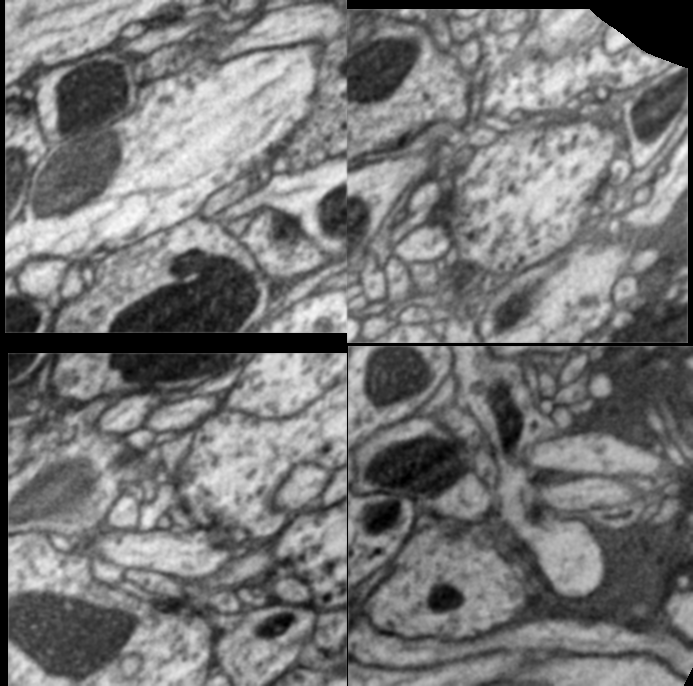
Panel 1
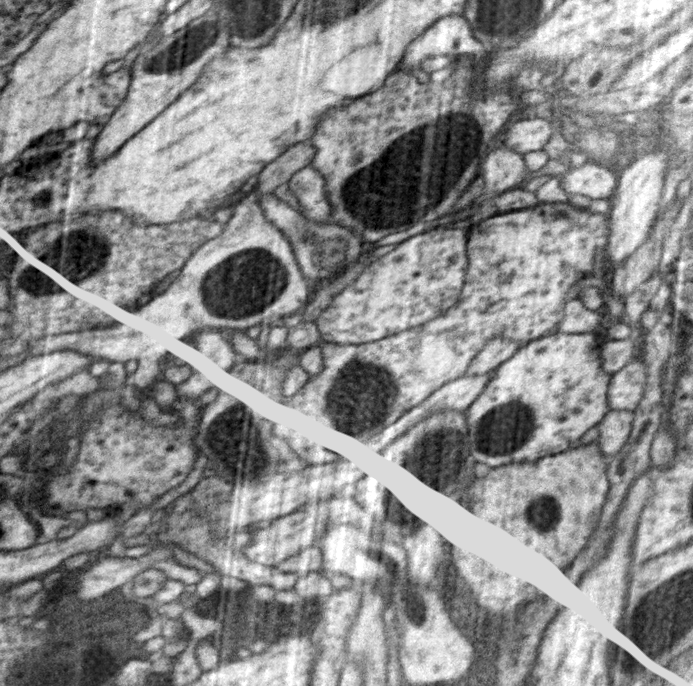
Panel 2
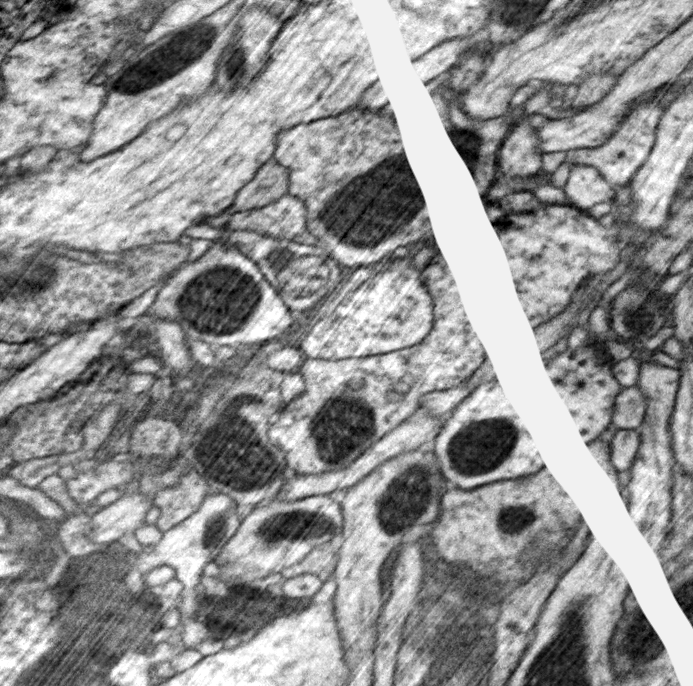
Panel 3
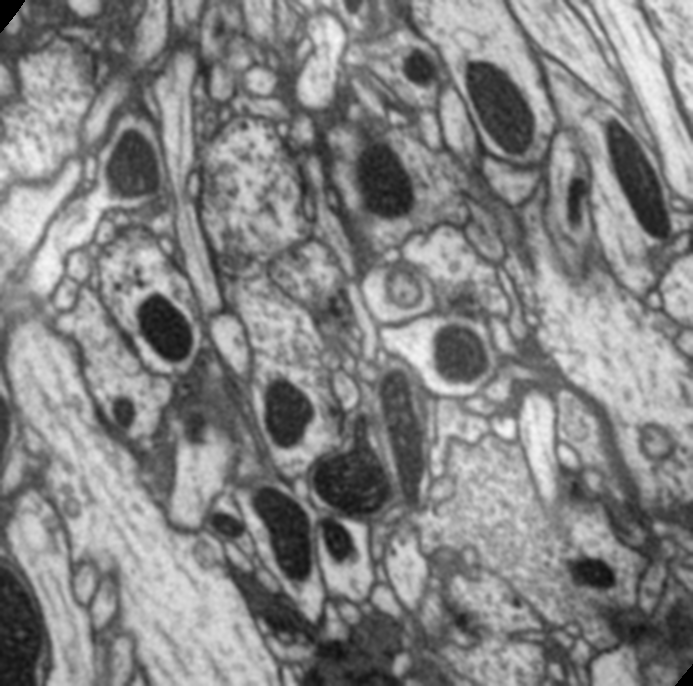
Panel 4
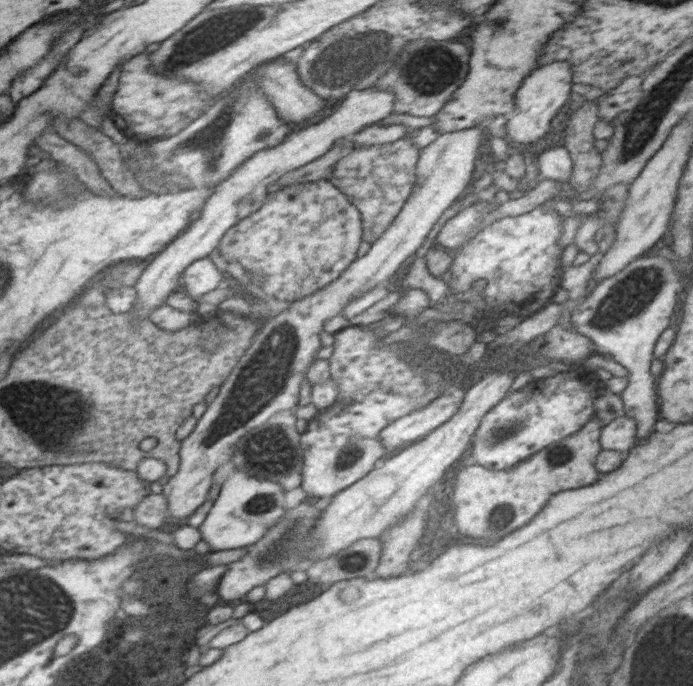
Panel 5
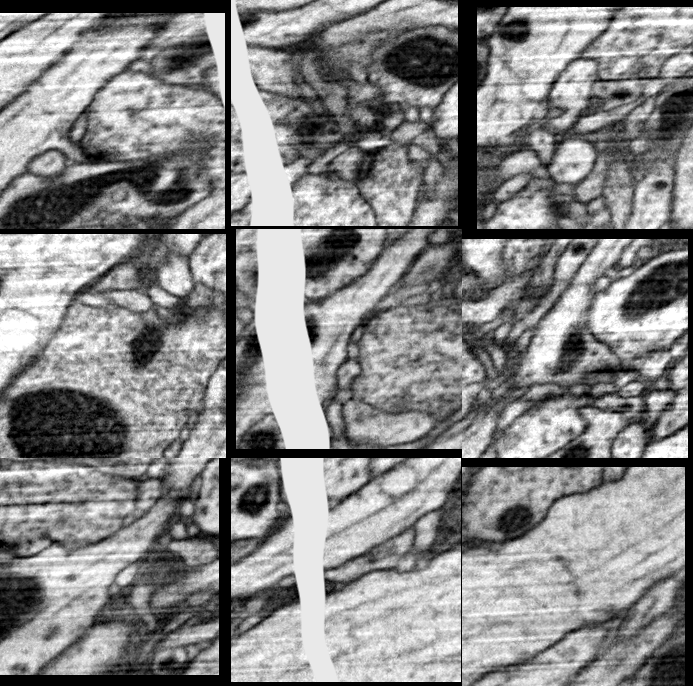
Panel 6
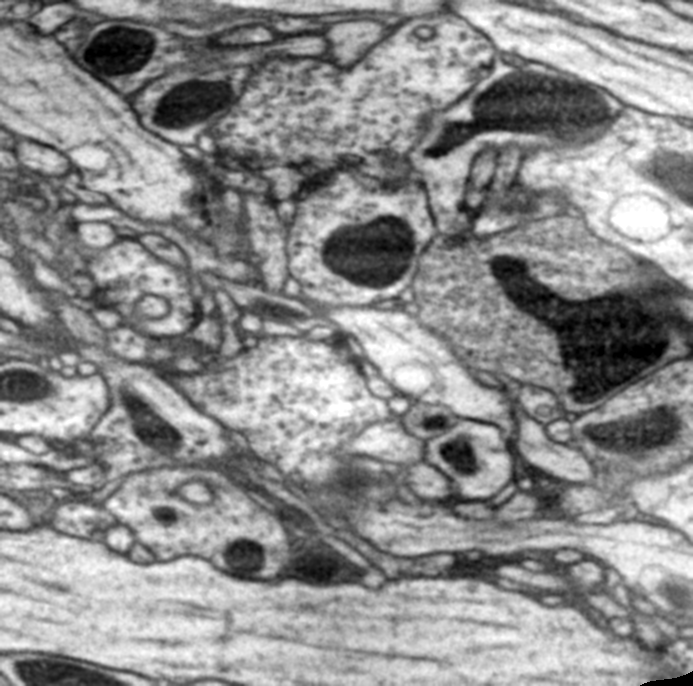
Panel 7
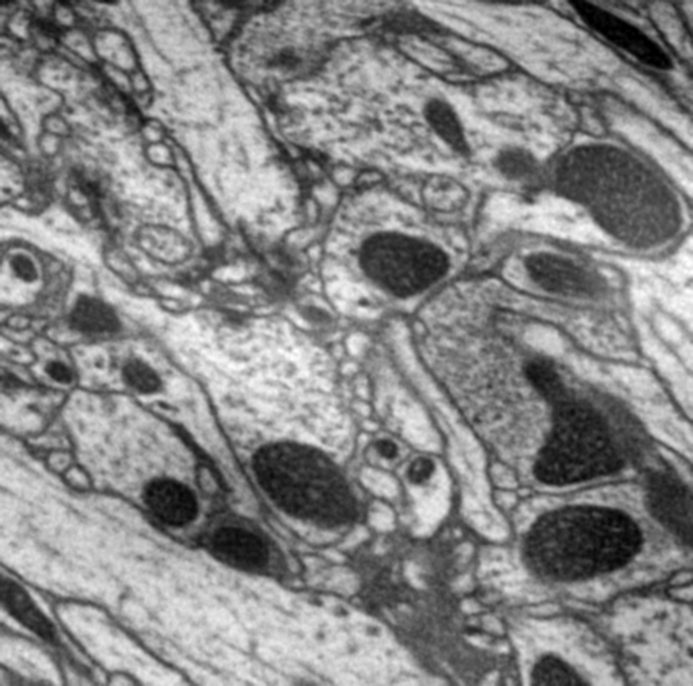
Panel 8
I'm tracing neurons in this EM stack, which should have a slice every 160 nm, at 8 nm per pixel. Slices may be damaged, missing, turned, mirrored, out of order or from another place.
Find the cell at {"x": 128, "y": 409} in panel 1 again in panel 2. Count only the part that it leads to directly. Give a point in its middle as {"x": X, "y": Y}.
{"x": 530, "y": 134}

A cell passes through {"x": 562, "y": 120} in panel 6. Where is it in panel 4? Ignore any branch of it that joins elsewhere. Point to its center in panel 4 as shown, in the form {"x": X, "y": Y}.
{"x": 315, "y": 85}

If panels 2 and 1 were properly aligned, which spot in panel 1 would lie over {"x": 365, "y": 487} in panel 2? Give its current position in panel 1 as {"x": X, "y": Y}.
{"x": 457, "y": 424}

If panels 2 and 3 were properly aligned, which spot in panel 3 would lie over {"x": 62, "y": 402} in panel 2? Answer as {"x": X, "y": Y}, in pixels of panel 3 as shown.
{"x": 42, "y": 406}

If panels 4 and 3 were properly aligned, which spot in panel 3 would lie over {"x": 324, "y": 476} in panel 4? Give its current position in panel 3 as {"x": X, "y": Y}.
{"x": 274, "y": 473}

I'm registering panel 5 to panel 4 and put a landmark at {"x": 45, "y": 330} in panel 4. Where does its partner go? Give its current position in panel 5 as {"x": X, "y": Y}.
{"x": 602, "y": 501}

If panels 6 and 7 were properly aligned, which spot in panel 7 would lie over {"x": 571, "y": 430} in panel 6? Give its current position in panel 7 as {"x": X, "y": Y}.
{"x": 169, "y": 493}

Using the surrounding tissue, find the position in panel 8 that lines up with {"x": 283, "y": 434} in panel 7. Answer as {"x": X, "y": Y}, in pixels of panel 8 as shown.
{"x": 255, "y": 406}

